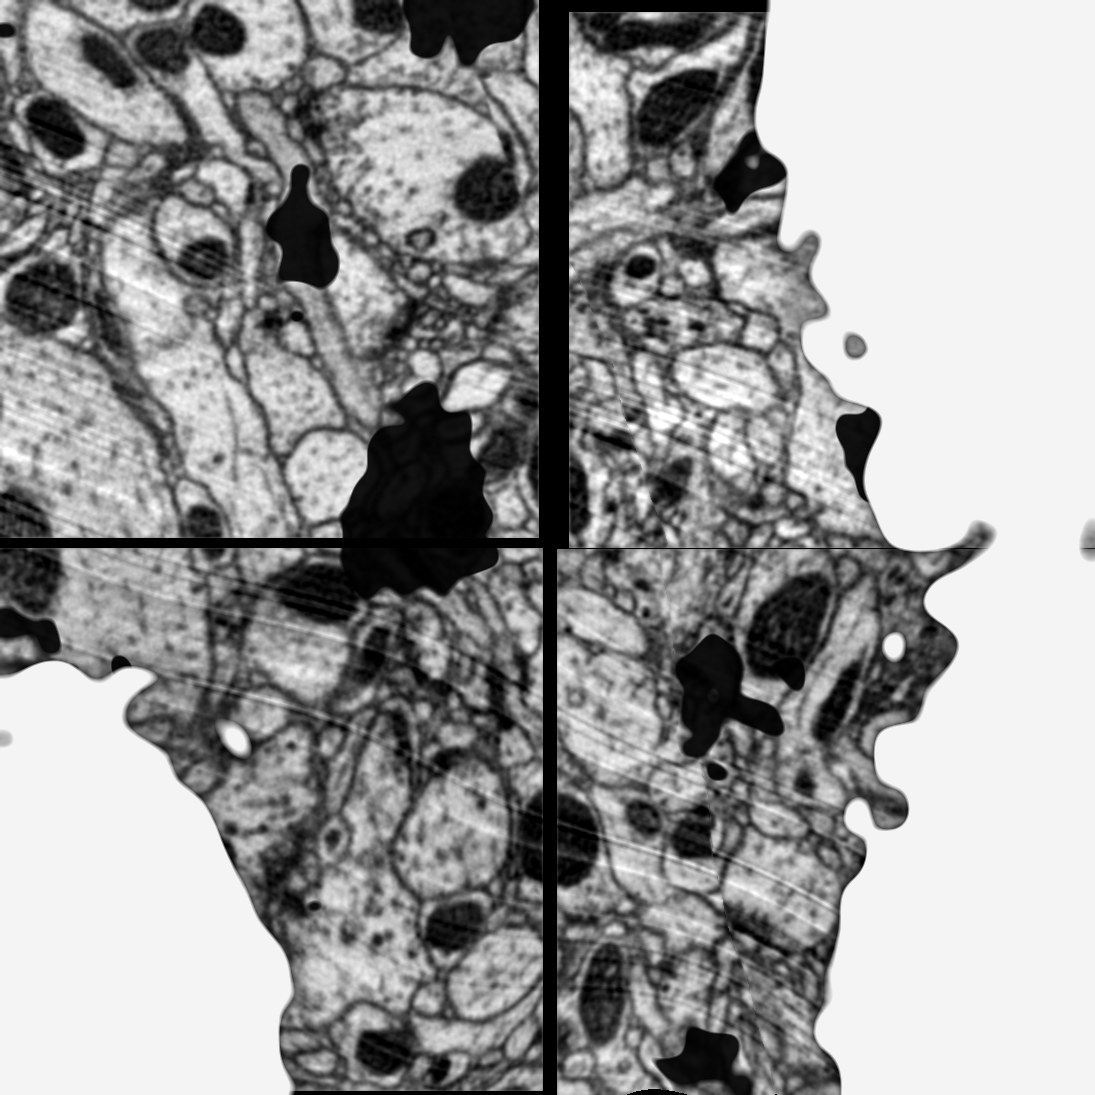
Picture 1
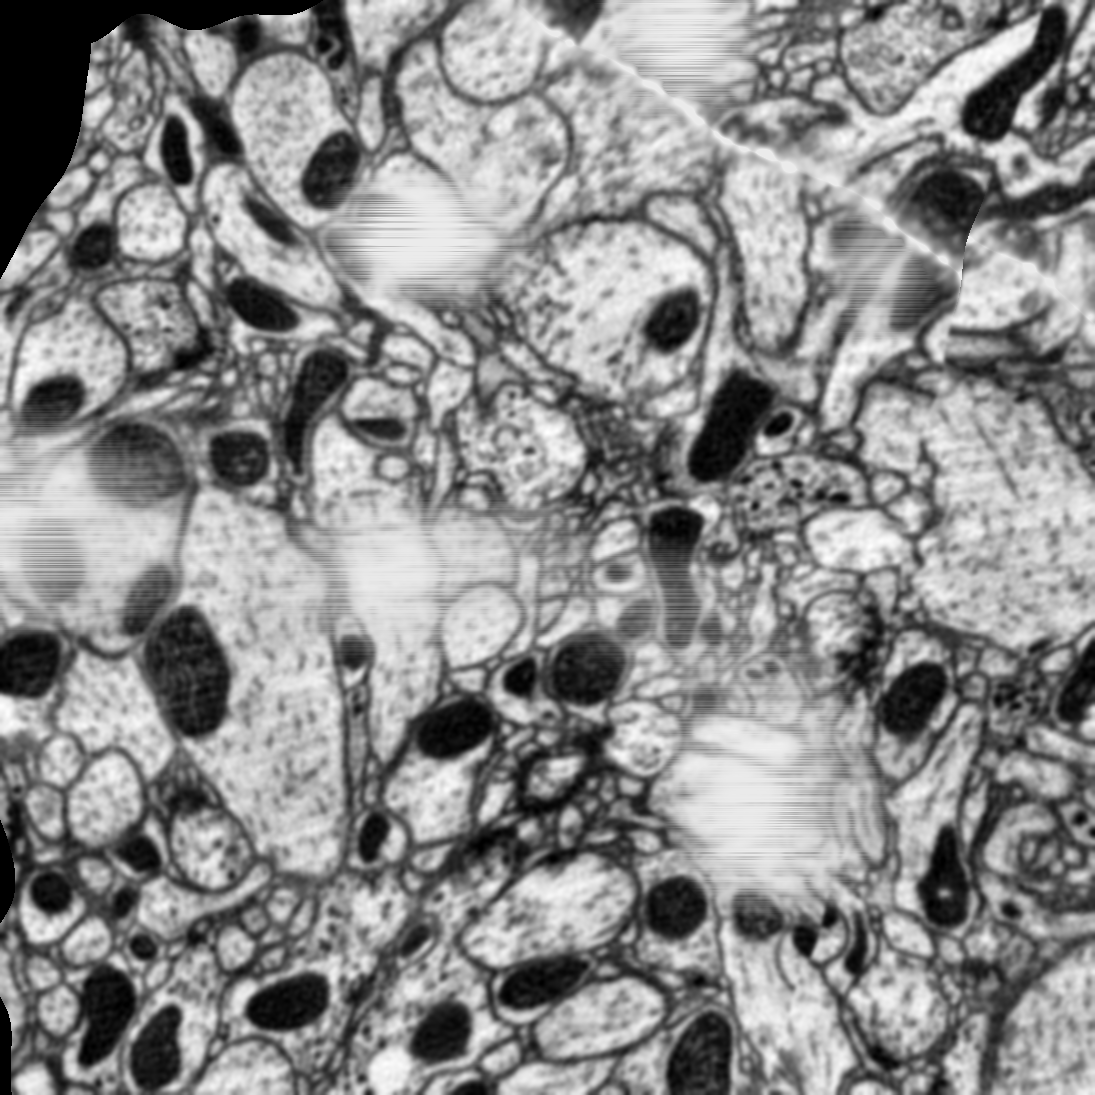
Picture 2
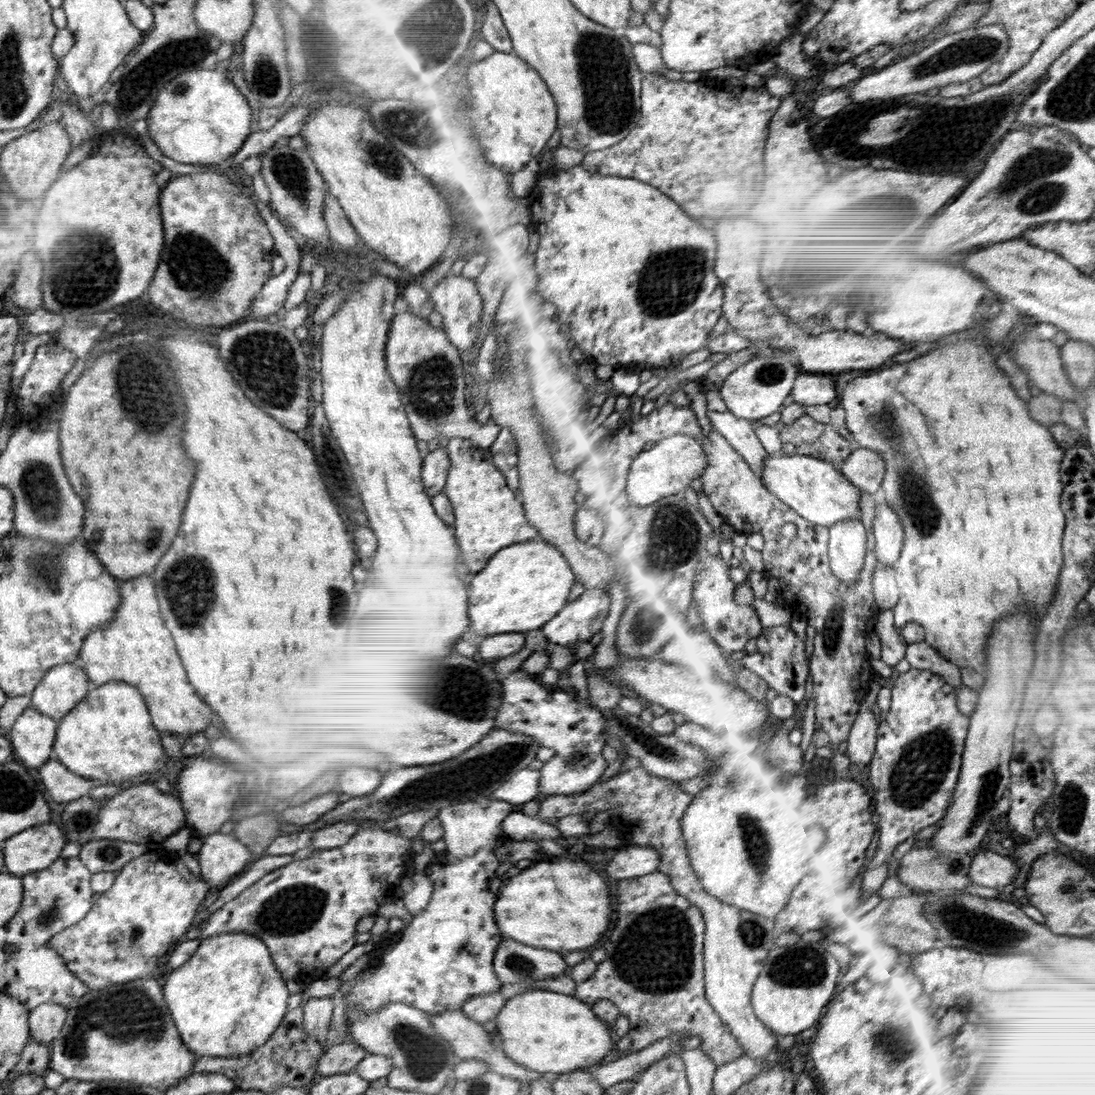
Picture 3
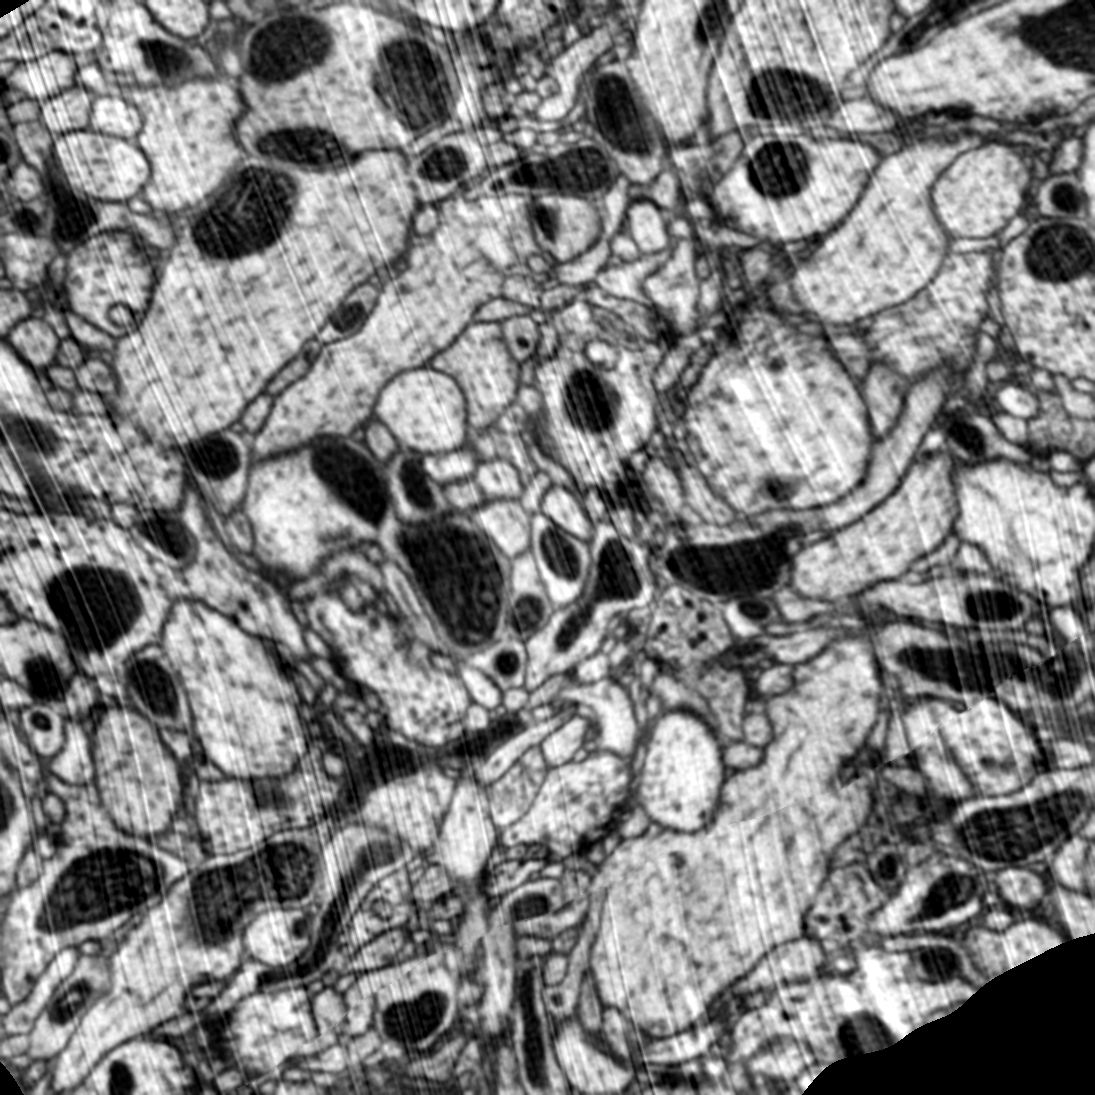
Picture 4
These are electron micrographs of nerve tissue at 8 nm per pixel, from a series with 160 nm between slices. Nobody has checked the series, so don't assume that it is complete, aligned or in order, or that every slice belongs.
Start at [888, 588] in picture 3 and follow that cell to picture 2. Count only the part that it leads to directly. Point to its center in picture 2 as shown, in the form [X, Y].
[804, 591]

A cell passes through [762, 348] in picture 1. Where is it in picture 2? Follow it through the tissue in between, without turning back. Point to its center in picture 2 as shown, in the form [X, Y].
[887, 486]

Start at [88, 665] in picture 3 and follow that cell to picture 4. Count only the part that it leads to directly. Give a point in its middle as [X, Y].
[189, 142]

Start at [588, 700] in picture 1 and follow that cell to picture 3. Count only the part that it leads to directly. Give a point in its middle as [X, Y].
[743, 832]

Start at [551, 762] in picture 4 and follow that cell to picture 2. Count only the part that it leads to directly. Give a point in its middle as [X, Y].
[763, 623]

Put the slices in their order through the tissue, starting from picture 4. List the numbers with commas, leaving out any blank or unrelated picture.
4, 2, 1, 3

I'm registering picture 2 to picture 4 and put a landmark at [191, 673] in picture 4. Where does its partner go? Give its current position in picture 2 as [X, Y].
[530, 948]

